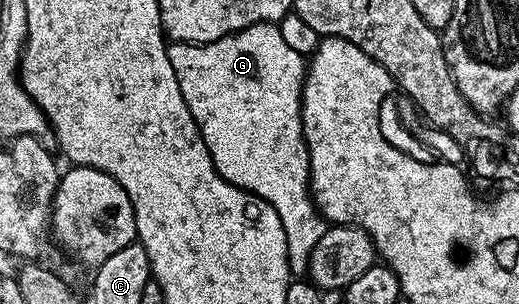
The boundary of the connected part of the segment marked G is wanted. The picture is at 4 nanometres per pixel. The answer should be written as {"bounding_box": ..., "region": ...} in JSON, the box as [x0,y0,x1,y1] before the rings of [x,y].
{"bounding_box":[166,23,328,269],"region":[[[257,23],[211,43],[171,42],[166,52],[168,61],[172,61],[172,69],[176,69],[186,107],[204,137],[204,145],[208,145],[208,153],[220,177],[268,201],[268,205],[280,213],[280,225],[284,225],[284,233],[290,241],[291,268],[306,269],[314,245],[328,227],[309,195],[308,149],[304,129],[300,125],[300,88],[306,80],[307,60],[290,51],[284,37],[280,37],[276,23]]]}

